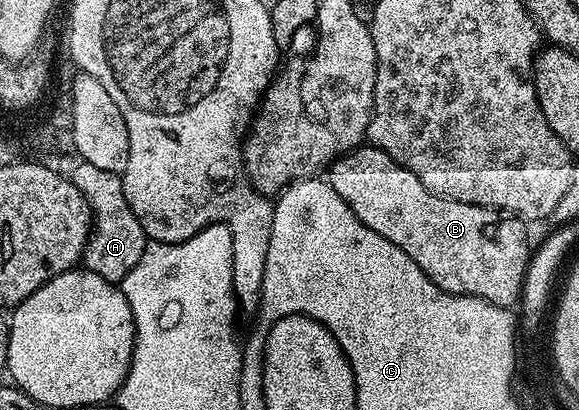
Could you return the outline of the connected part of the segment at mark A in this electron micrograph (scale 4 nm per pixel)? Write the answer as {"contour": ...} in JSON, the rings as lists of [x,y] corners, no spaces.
{"contour":[[[81,161],[75,163],[72,178],[76,189],[80,189],[88,201],[92,216],[92,230],[84,256],[85,270],[104,277],[109,283],[121,284],[122,279],[132,273],[136,261],[140,261],[148,242],[146,234],[140,221],[136,221],[136,213],[132,213],[132,205],[128,205],[128,197],[124,197],[121,174]]]}

